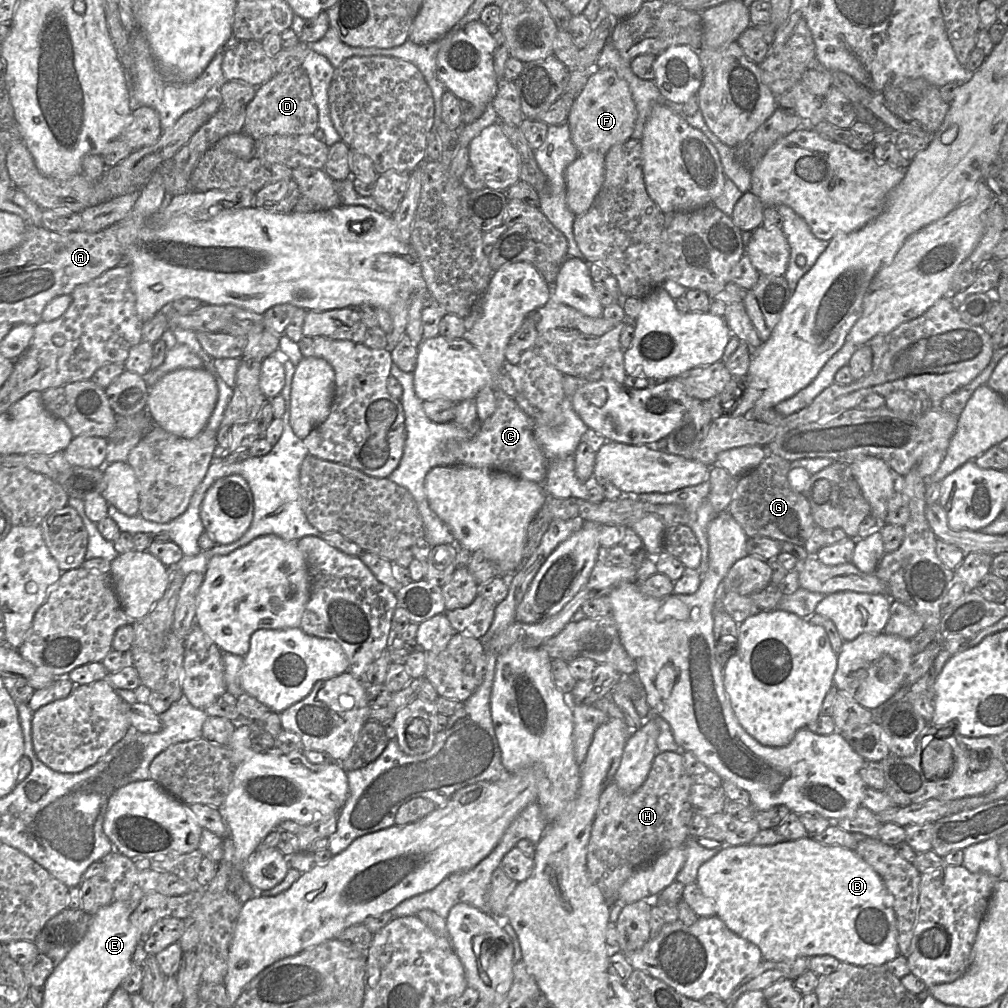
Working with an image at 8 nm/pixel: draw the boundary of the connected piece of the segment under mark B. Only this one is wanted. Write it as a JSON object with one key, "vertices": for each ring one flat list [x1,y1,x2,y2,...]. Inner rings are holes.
{"vertices":[[811,836,770,846,725,846,700,866,696,883,714,903,716,916,738,936,758,946,763,960,831,955,840,963,880,966,900,954,891,898,881,877,853,850,824,845]]}

